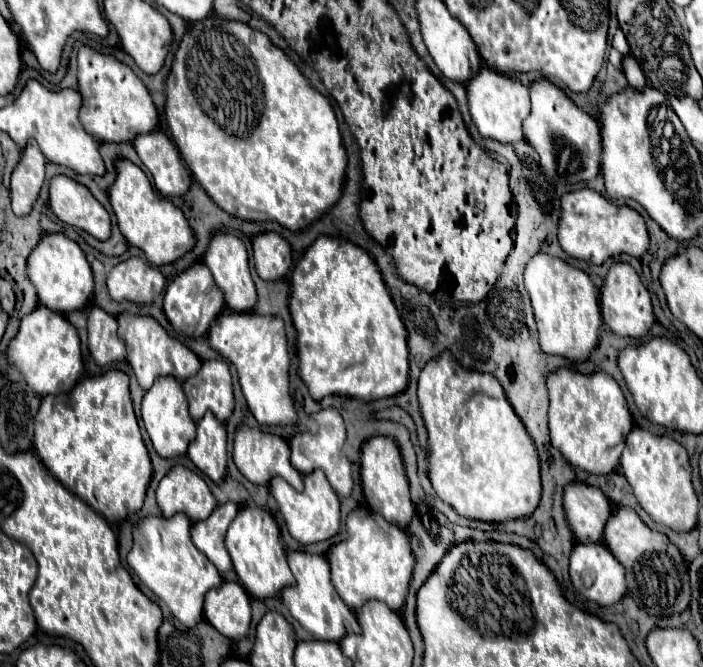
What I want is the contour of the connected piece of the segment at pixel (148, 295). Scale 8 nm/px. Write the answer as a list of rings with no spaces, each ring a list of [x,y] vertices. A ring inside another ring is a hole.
[[[140,256],[116,264],[108,274],[108,290],[114,300],[152,302],[154,294],[162,292],[164,286],[164,274]]]

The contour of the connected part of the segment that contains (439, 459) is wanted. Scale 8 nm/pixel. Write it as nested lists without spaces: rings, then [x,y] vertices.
[[[444,352],[444,356],[436,356],[436,360],[430,360],[418,380],[418,400],[420,400],[420,410],[422,410],[422,418],[428,430],[428,476],[430,482],[438,494],[440,500],[444,500],[446,504],[450,504],[460,516],[464,518],[472,518],[472,520],[486,520],[486,522],[502,522],[502,520],[512,520],[512,518],[524,518],[530,516],[538,502],[540,502],[540,460],[538,460],[538,452],[536,446],[532,442],[532,438],[528,436],[522,420],[512,412],[512,406],[508,404],[508,398],[504,396],[504,390],[500,388],[500,382],[492,376],[492,374],[480,374],[474,370],[466,370],[460,366],[460,362],[454,356],[448,356],[448,352]]]

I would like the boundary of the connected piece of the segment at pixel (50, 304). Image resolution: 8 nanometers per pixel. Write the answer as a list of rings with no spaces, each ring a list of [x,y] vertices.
[[[44,234],[38,242],[38,246],[30,252],[28,264],[26,264],[28,278],[32,280],[40,304],[46,308],[68,314],[72,310],[80,310],[90,302],[94,280],[92,280],[92,268],[80,250],[80,246],[64,236],[64,234]]]

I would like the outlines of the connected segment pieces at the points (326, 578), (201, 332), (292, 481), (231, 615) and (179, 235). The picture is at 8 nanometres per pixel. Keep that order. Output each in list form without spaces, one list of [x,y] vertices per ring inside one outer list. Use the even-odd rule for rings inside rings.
[[[288,552],[288,564],[296,578],[294,586],[286,586],[282,590],[282,602],[290,610],[290,614],[318,640],[332,640],[340,642],[346,628],[352,628],[354,632],[360,632],[356,614],[340,600],[336,594],[332,582],[330,582],[330,568],[328,560],[324,556],[308,554],[308,552]]]
[[[196,262],[190,268],[176,274],[164,294],[166,318],[170,320],[176,332],[182,332],[186,336],[206,336],[210,324],[222,312],[222,306],[224,306],[224,294],[216,288],[212,274],[208,272],[208,268],[204,268],[202,262]]]
[[[240,424],[236,428],[236,436],[234,436],[234,462],[236,462],[238,470],[254,484],[266,486],[274,476],[280,476],[296,490],[302,488],[302,474],[290,464],[290,446],[284,438],[280,438],[276,434],[268,434],[258,428]]]
[[[224,580],[204,600],[204,618],[226,638],[240,640],[250,626],[250,596],[242,584]]]
[[[116,160],[116,180],[108,188],[108,200],[118,220],[118,228],[128,244],[146,252],[146,258],[156,264],[170,264],[184,256],[194,246],[194,234],[180,208],[168,200],[160,200],[146,174],[130,160]]]

